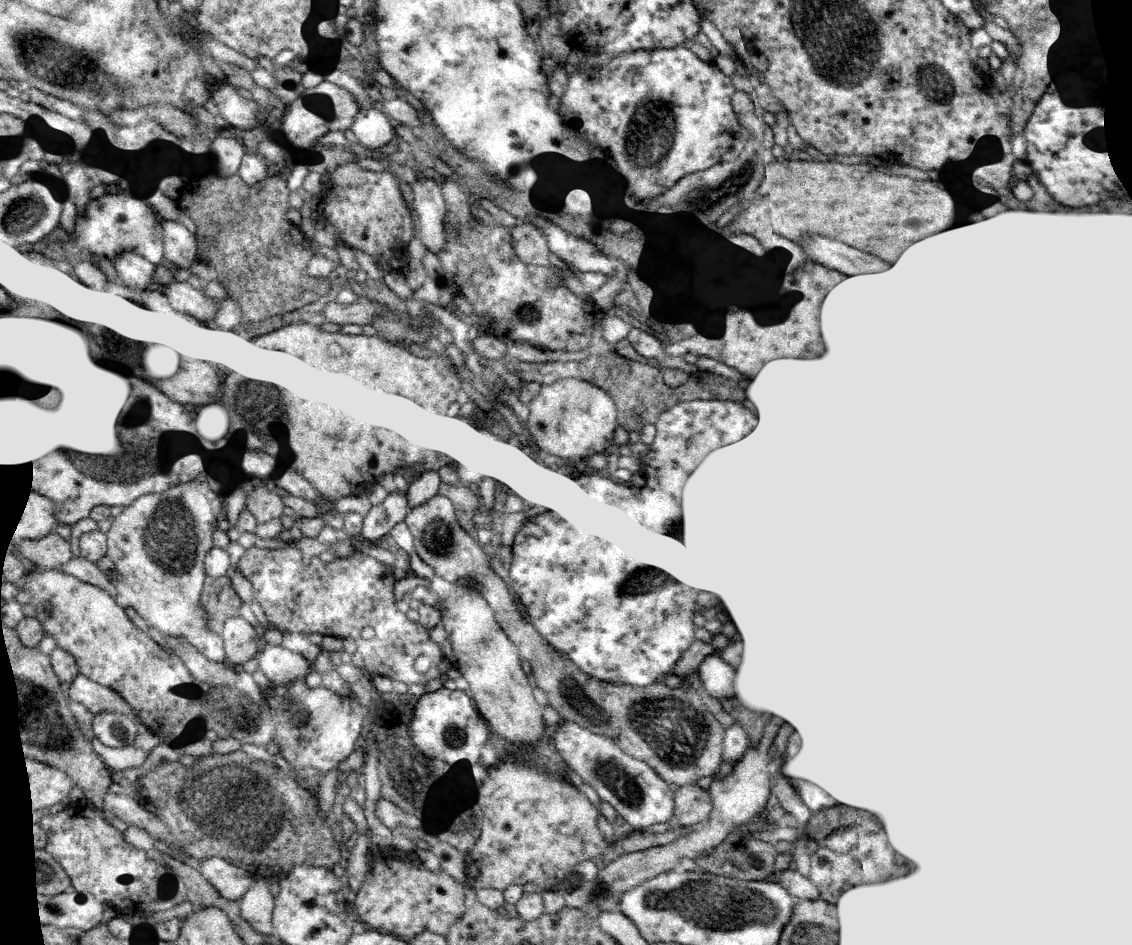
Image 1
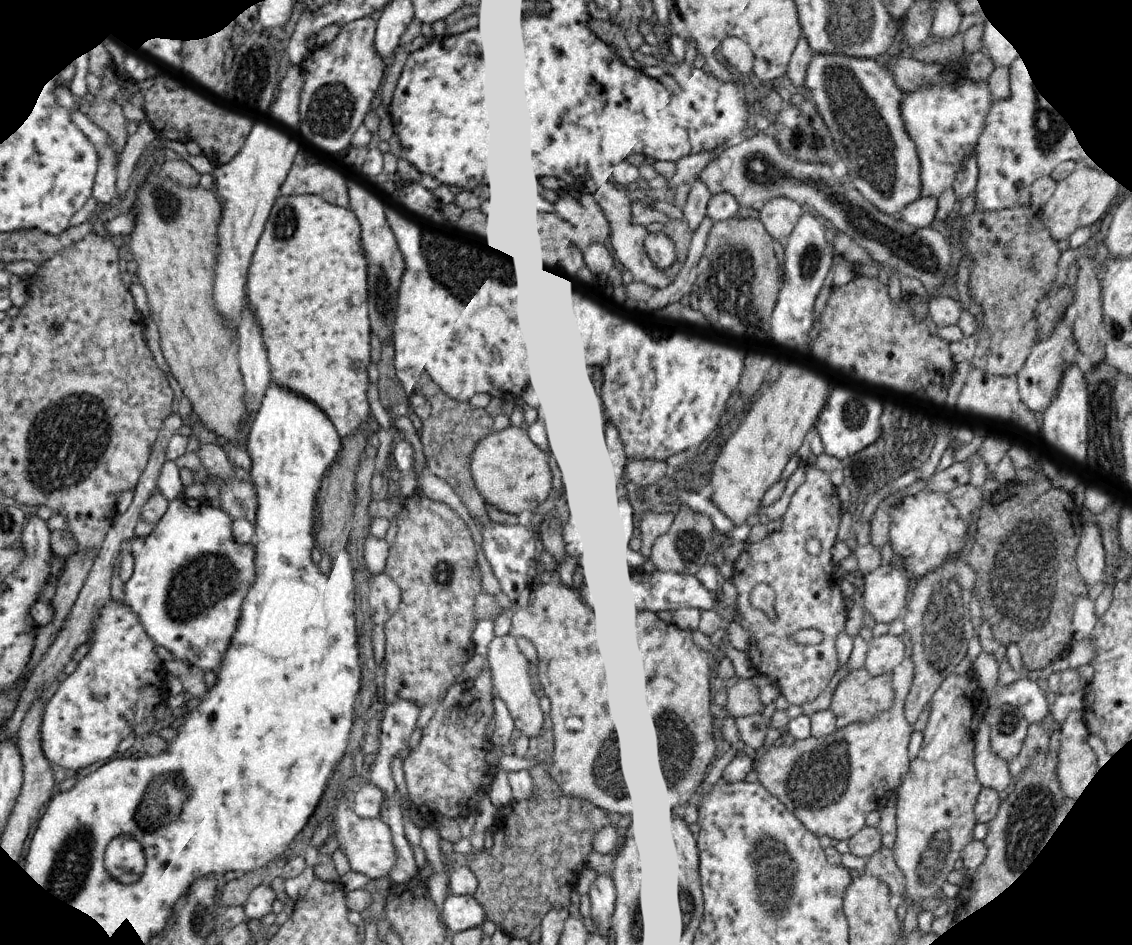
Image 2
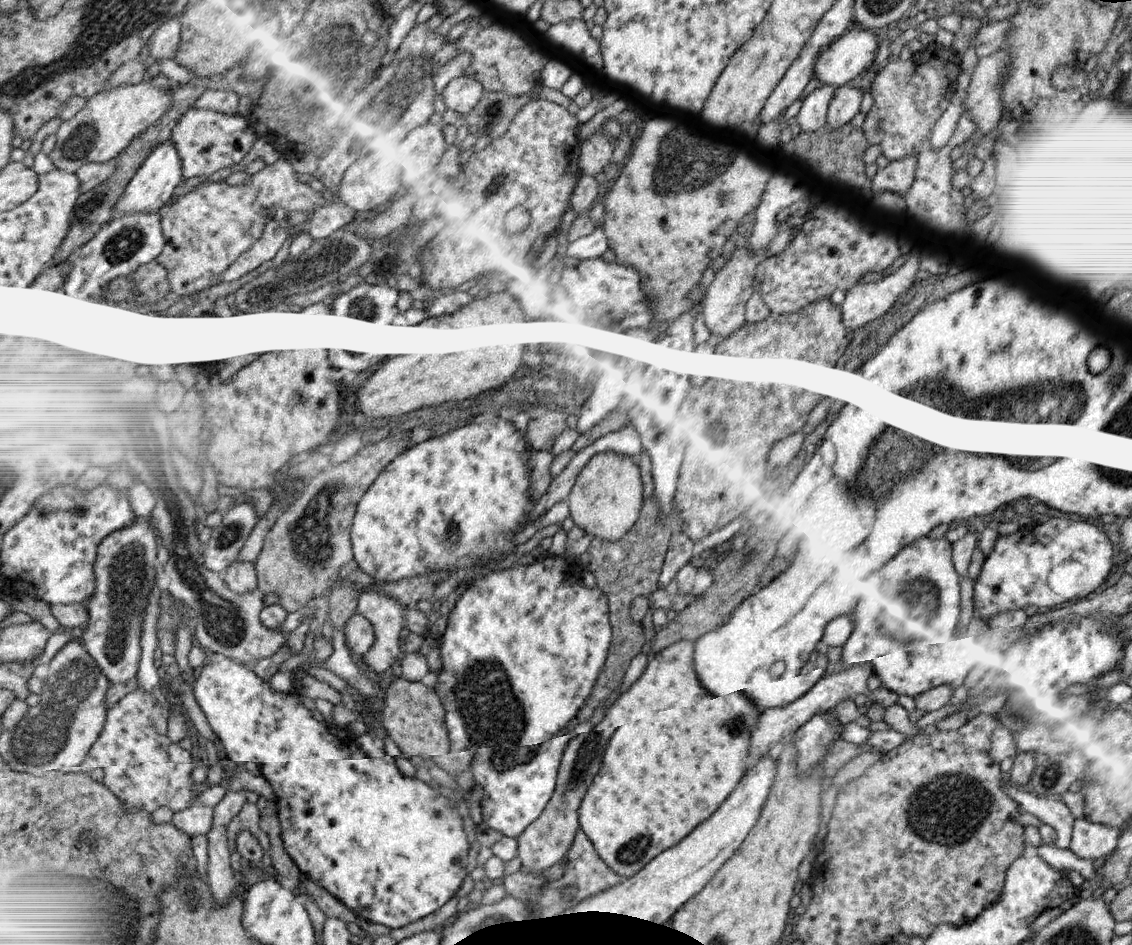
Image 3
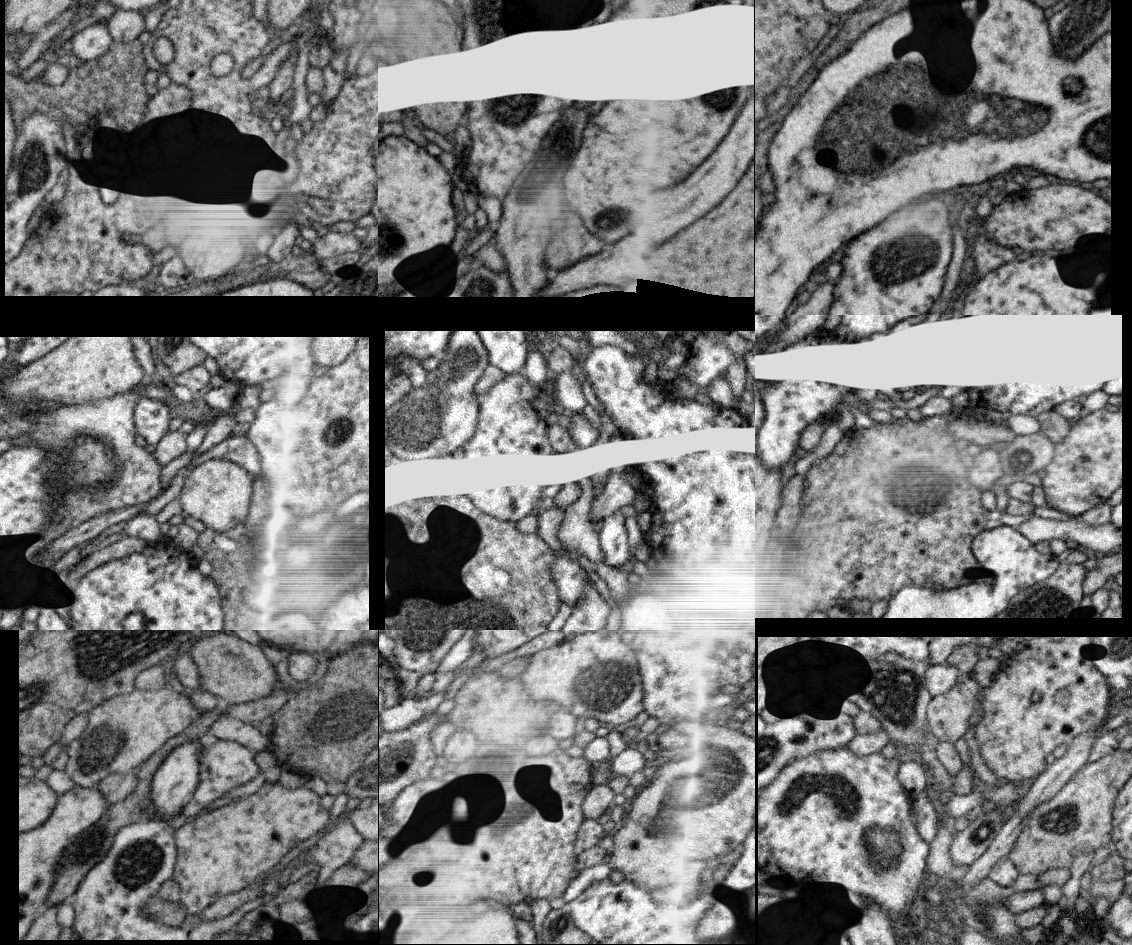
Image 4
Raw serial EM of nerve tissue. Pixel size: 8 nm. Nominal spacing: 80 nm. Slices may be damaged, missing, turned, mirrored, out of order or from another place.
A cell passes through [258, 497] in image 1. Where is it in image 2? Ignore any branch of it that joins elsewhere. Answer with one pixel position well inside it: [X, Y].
[743, 697]

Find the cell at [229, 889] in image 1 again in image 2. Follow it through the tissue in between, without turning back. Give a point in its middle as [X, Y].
[1088, 560]

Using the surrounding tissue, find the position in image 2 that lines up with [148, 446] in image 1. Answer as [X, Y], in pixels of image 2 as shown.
[753, 841]

